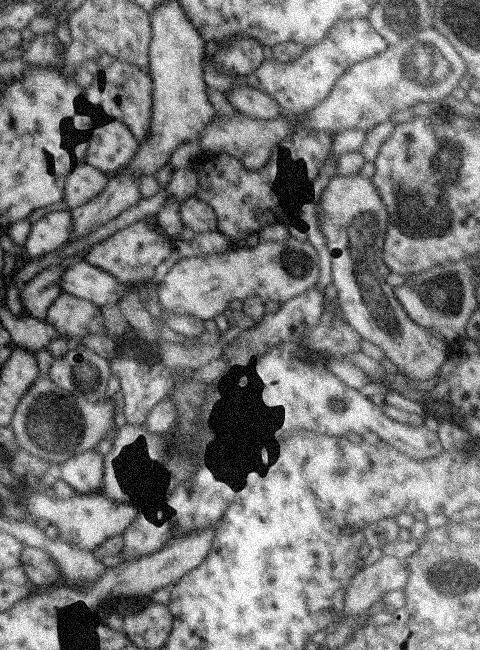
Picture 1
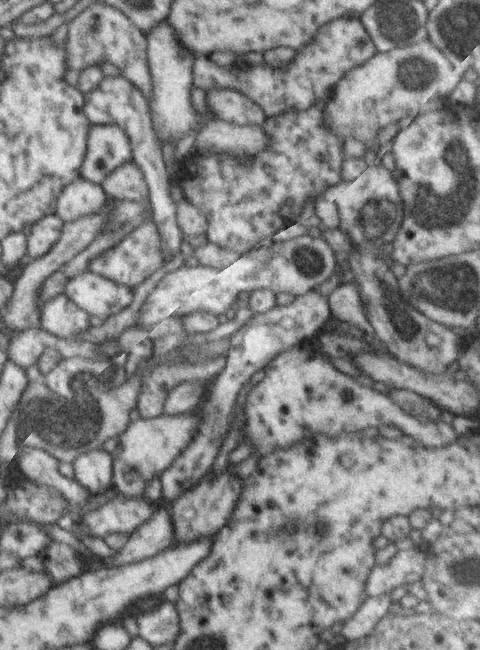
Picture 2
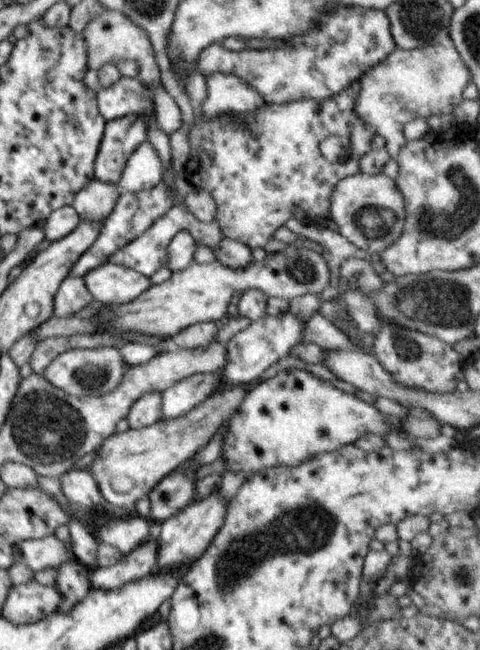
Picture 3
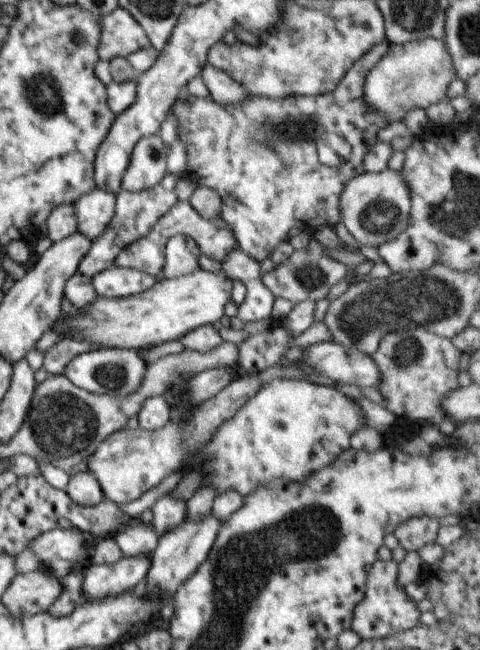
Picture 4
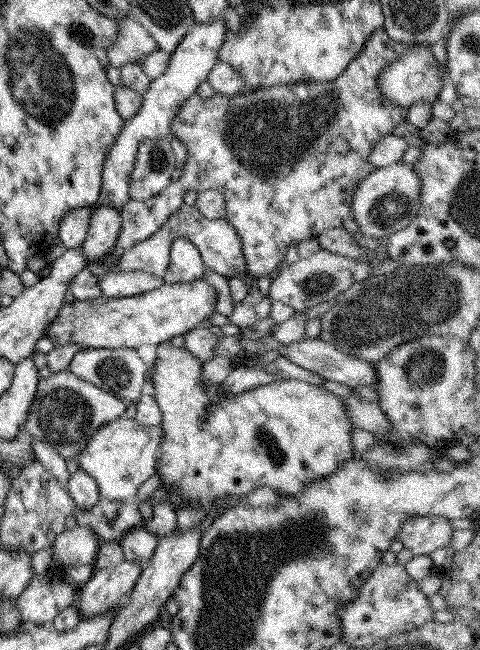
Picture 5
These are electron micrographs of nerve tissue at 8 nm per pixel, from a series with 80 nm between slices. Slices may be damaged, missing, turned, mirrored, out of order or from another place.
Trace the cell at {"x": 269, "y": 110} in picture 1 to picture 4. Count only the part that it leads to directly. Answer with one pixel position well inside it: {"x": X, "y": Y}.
{"x": 224, "y": 89}

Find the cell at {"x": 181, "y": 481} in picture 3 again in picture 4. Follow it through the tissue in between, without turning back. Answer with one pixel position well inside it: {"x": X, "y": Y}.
{"x": 170, "y": 511}

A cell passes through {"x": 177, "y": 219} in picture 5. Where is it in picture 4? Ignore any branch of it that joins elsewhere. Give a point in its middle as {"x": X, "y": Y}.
{"x": 214, "y": 237}

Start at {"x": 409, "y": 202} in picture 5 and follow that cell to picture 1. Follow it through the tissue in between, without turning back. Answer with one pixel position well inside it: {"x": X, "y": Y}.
{"x": 353, "y": 219}

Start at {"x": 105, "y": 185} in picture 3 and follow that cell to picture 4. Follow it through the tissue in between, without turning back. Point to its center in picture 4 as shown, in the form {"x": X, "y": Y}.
{"x": 94, "y": 211}

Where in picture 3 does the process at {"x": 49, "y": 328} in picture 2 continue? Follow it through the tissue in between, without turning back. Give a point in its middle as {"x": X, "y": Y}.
{"x": 72, "y": 297}

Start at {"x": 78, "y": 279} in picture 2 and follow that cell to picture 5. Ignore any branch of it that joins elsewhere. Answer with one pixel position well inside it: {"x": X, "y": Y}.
{"x": 117, "y": 285}

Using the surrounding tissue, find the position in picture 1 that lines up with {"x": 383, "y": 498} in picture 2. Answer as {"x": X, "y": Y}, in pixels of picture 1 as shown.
{"x": 374, "y": 506}

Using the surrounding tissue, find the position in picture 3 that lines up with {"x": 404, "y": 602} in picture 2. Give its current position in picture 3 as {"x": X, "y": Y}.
{"x": 389, "y": 603}

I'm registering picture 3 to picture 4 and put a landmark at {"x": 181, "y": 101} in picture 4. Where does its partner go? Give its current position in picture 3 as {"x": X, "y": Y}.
{"x": 179, "y": 100}

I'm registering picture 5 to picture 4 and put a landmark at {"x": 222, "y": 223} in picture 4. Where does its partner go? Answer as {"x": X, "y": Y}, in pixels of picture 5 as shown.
{"x": 222, "y": 229}

